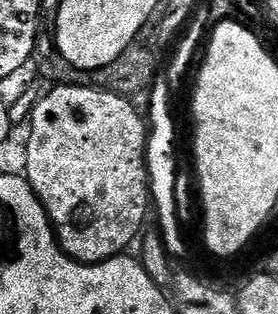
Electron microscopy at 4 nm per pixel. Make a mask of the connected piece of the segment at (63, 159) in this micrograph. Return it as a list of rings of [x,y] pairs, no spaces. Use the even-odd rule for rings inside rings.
[[[57,85],[48,89],[49,93],[32,109],[29,125],[31,130],[28,150],[26,151],[26,180],[38,195],[42,207],[48,212],[48,218],[52,221],[52,228],[56,231],[56,240],[60,242],[61,249],[74,261],[85,265],[97,265],[100,261],[108,261],[112,257],[119,257],[125,252],[124,249],[132,240],[141,236],[145,228],[144,220],[150,211],[150,188],[148,176],[148,142],[149,130],[146,128],[145,118],[140,118],[140,113],[131,105],[133,103],[122,93],[112,93],[108,89],[99,89],[94,86],[62,86]]]

